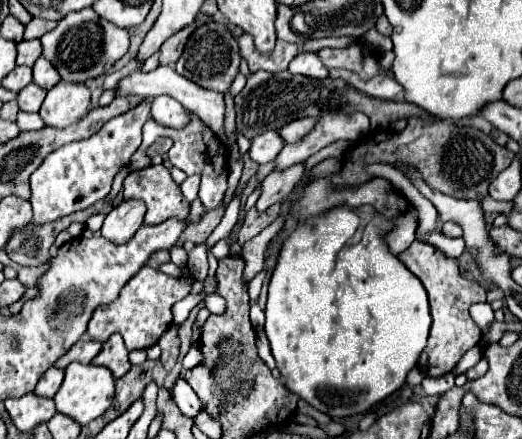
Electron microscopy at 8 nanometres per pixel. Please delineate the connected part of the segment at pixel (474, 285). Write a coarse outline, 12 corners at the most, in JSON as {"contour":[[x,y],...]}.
{"contour":[[413,241],[399,259],[429,293],[433,323],[417,367],[447,375],[483,337],[487,301],[457,259]]}

